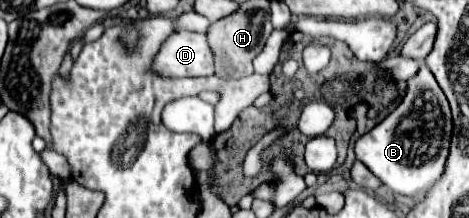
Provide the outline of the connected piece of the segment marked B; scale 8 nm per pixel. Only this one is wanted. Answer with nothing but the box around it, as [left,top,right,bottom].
[354,63,452,197]

